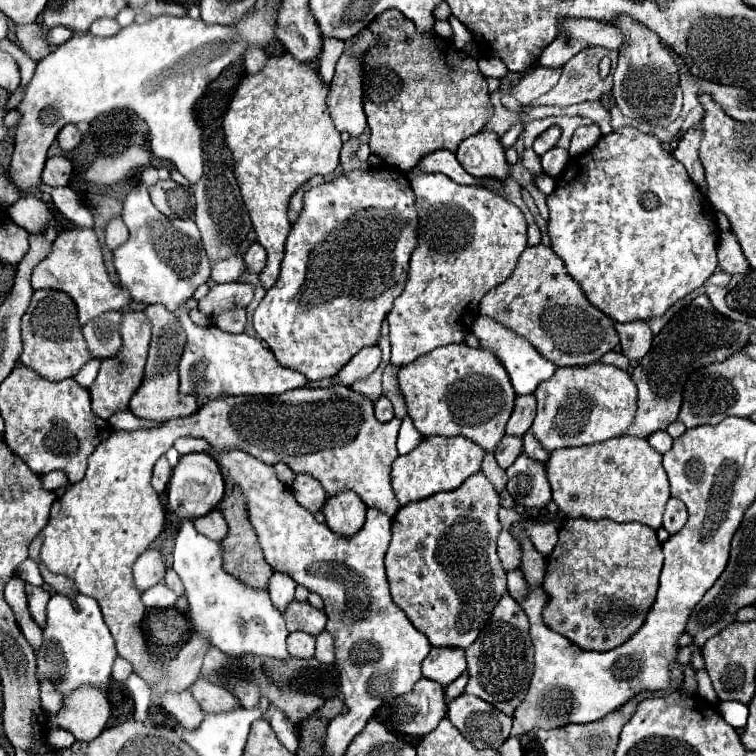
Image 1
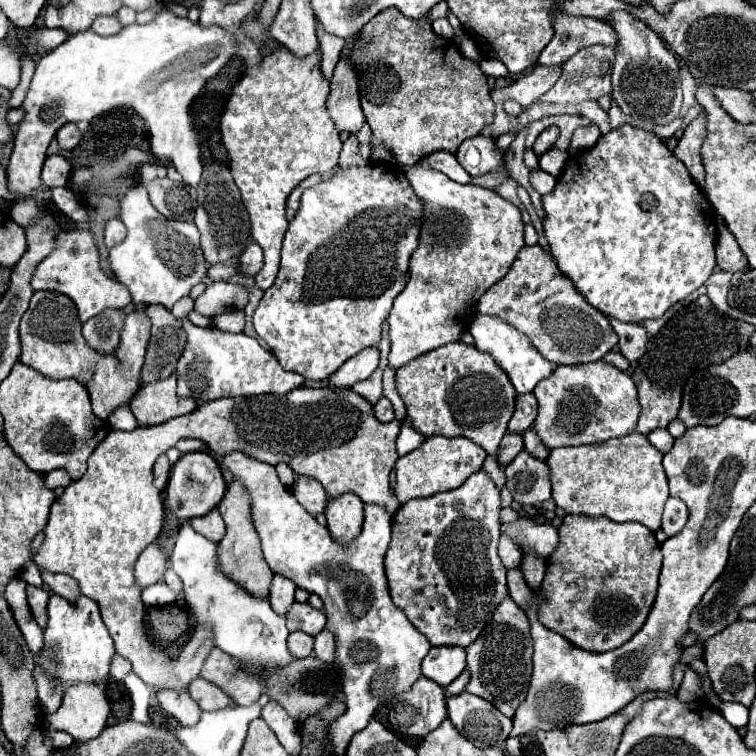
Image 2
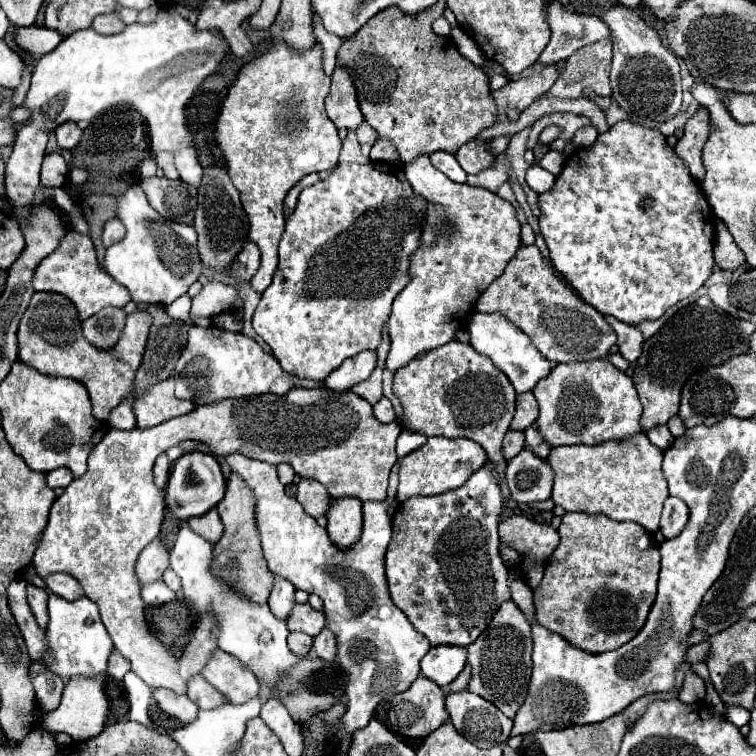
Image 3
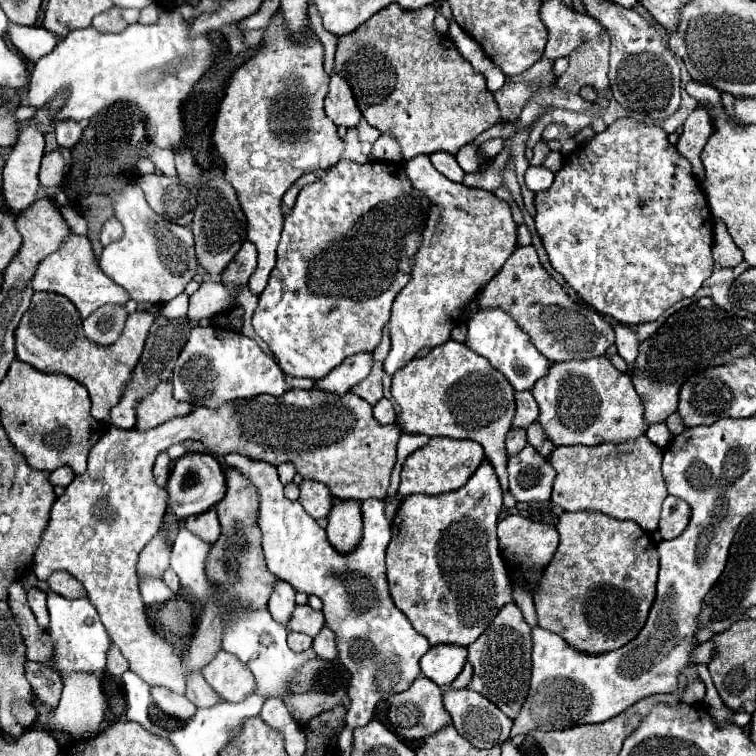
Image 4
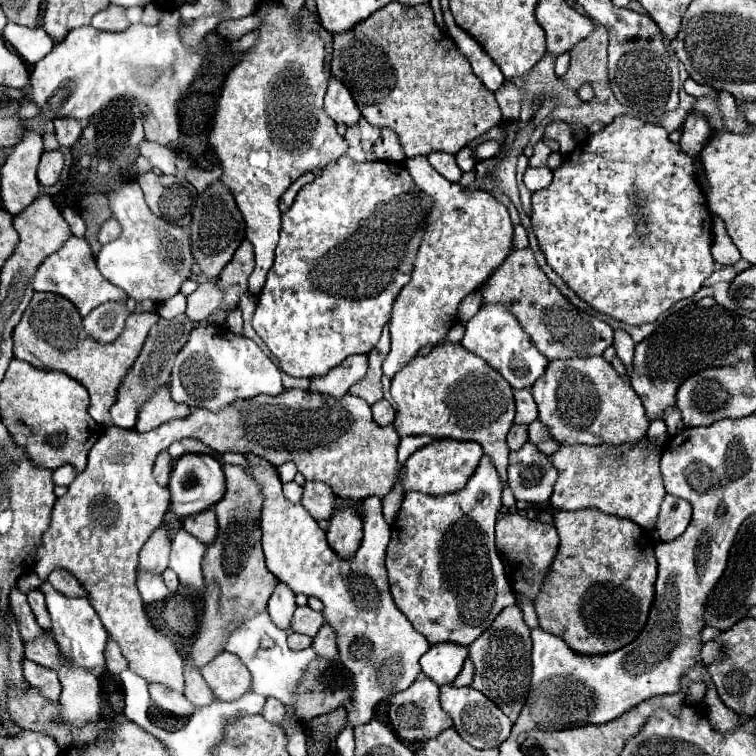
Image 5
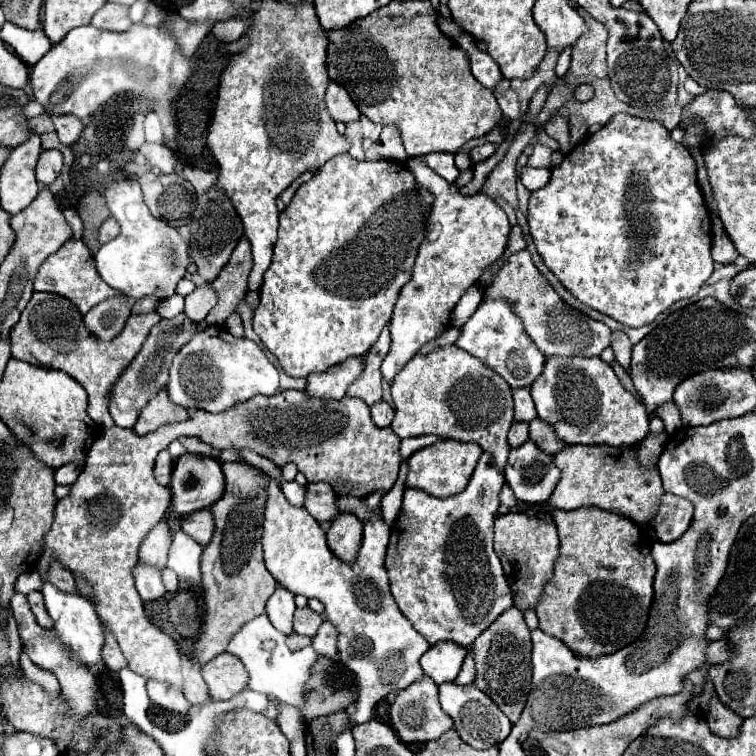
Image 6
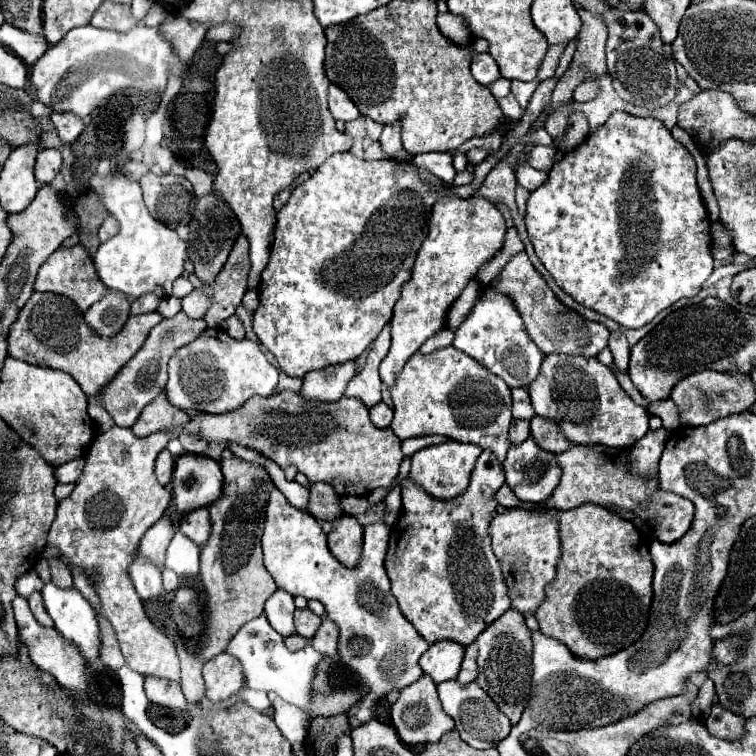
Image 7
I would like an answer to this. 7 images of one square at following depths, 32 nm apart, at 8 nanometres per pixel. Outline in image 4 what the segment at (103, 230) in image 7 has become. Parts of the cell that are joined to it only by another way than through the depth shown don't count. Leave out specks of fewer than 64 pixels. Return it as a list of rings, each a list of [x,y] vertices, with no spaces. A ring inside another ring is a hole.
[[[110,218],[110,220],[104,224],[104,228],[102,228],[100,240],[102,240],[102,244],[104,244],[104,246],[108,246],[110,242],[120,240],[120,238],[122,238],[122,234],[124,234],[122,224],[120,224],[116,218]]]

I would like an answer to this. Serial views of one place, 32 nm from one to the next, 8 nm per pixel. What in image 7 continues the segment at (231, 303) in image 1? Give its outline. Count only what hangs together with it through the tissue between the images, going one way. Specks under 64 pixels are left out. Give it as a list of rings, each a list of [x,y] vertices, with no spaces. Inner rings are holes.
[[[194,290],[192,294],[186,295],[182,298],[182,310],[190,314],[190,318],[199,319],[206,314],[206,310],[210,308],[212,300],[208,296],[208,292],[202,290]]]

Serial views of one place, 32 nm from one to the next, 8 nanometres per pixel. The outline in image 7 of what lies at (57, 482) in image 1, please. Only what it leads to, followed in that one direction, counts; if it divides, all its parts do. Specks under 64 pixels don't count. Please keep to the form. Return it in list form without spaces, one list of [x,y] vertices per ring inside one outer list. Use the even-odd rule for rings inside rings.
[[[80,458],[80,460],[68,462],[68,464],[64,464],[64,466],[58,466],[58,470],[56,470],[56,480],[58,480],[58,482],[64,482],[64,484],[74,484],[74,482],[78,480],[80,472],[84,470],[84,464],[86,464],[86,462]]]

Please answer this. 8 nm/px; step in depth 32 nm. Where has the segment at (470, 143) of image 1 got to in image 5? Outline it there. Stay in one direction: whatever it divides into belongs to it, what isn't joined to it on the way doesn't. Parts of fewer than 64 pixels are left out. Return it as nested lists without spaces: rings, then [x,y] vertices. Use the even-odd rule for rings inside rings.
[[[464,146],[458,154],[456,154],[456,162],[460,164],[460,168],[464,172],[472,172],[476,166],[476,158],[474,158],[474,150],[470,146]]]

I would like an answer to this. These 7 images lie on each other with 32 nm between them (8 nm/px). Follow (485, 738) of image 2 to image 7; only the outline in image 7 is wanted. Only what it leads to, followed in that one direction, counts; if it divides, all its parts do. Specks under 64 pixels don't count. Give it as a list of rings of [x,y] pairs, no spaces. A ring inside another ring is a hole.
[[[446,680],[438,684],[438,694],[440,694],[444,712],[454,718],[460,738],[472,748],[492,748],[510,734],[510,728],[512,728],[510,720],[498,710],[494,700],[476,682],[460,684],[458,680]]]

